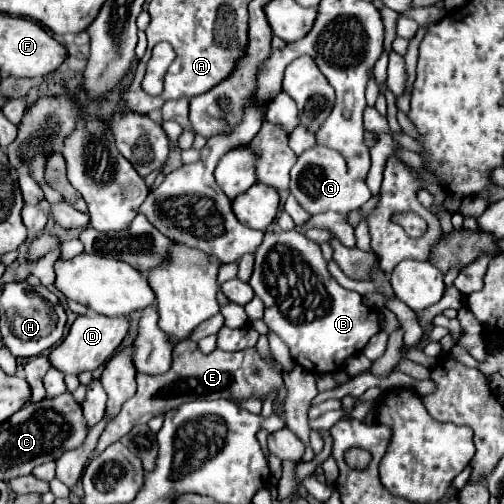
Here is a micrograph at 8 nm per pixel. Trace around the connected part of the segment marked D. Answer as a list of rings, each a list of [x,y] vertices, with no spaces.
[[[101,314],[77,316],[77,320],[71,324],[65,340],[59,346],[55,346],[53,352],[49,354],[49,360],[55,368],[59,368],[65,374],[79,374],[83,370],[93,372],[95,368],[99,368],[101,364],[105,364],[111,358],[111,354],[117,350],[117,346],[127,336],[129,326],[131,326],[131,316],[117,316],[117,318],[109,318],[109,316],[101,316]]]

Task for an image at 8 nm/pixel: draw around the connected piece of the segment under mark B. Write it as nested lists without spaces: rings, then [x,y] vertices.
[[[295,230],[269,232],[265,236],[267,238],[263,238],[261,246],[255,252],[255,270],[249,280],[251,288],[265,304],[265,324],[273,332],[277,332],[277,336],[287,344],[291,358],[299,366],[305,366],[305,370],[309,370],[315,376],[337,372],[339,368],[343,368],[347,358],[361,352],[369,338],[379,332],[377,310],[365,306],[361,294],[345,290],[335,282],[335,278],[327,272],[327,260],[323,260],[319,244],[315,244],[313,240],[307,240],[303,234],[297,234]]]

